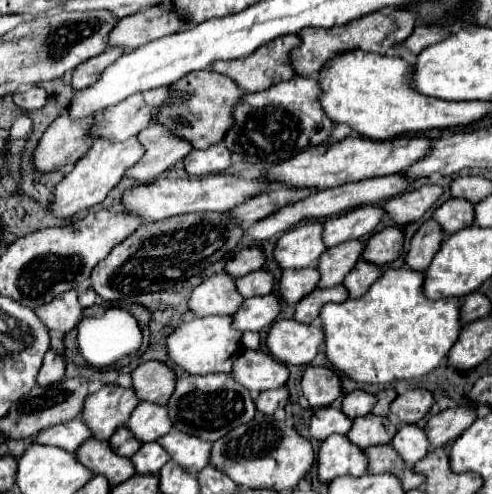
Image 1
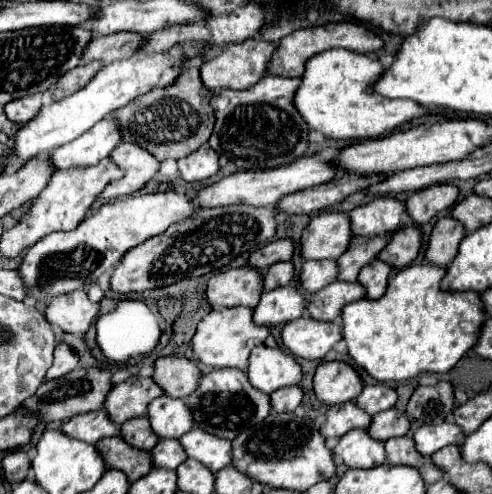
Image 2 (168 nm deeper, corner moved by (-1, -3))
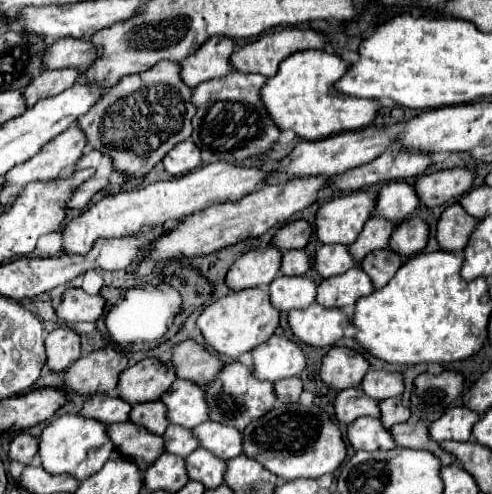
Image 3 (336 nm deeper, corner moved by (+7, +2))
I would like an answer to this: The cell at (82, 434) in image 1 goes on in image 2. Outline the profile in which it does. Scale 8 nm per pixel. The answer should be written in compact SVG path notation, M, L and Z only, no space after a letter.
M104 410L74 416L70 422L66 422L62 426L62 430L68 436L84 440L88 444L96 444L98 440L102 440L106 436L118 436L120 434L120 426L114 424L110 420L108 412L104 412Z

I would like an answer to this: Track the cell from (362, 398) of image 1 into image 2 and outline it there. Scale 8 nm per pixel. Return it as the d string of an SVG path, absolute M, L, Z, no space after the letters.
M370 384L370 386L364 386L362 394L356 398L360 408L368 410L372 416L378 414L378 412L384 412L384 410L390 410L394 408L396 400L398 400L398 394L394 388L386 386L386 384Z

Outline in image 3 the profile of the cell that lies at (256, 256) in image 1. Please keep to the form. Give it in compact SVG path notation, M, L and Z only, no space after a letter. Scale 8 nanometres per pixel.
M292 221L292 223L286 223L284 227L280 227L270 245L280 249L280 251L288 251L288 249L304 249L308 239L310 239L310 225L306 221Z

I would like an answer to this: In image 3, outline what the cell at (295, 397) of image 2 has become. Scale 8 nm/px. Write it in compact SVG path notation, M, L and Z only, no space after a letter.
M290 377L290 379L282 379L274 383L274 391L276 391L276 399L282 403L296 403L300 393L302 393L302 381L298 377Z

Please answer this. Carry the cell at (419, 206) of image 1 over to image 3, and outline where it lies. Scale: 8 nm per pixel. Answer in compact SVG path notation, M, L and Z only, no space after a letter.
M446 169L418 177L414 189L424 207L438 207L464 195L474 181L474 173L466 169Z

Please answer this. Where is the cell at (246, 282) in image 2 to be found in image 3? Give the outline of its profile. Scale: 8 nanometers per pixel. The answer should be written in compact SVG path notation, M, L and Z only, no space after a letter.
M256 247L238 257L228 269L224 283L230 291L242 291L250 287L268 287L278 275L282 253L272 247Z

